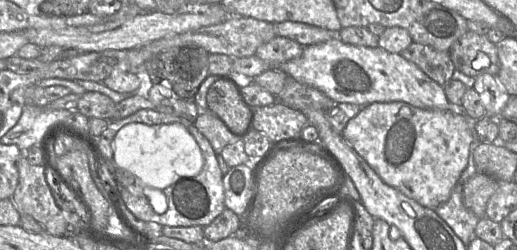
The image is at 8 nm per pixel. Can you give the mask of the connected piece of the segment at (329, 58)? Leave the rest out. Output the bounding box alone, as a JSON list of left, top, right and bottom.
[231,38,455,109]

